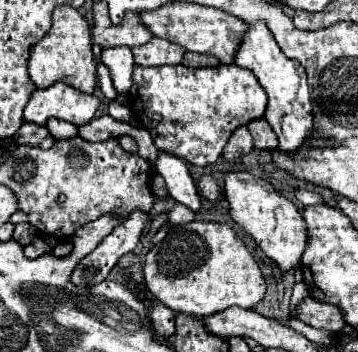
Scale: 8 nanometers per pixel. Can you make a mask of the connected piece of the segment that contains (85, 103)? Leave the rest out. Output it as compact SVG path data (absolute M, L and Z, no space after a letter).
M55 82L51 88L35 90L31 102L25 106L25 122L35 122L45 126L49 118L59 118L75 126L87 124L93 120L99 98L85 94L65 82Z

